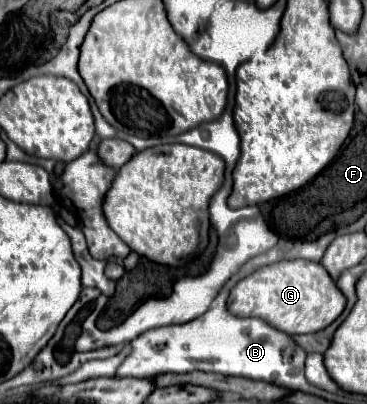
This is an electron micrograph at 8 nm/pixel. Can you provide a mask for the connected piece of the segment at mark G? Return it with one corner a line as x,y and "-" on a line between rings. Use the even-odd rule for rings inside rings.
307,259
279,261
257,269
233,287
227,301
231,313
239,317
265,319
269,325
289,335
315,333
325,329
343,313
345,303
347,299
331,275
323,269
323,265

